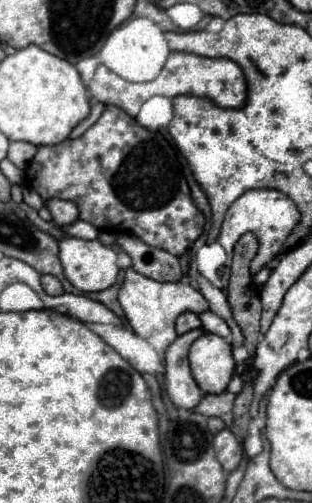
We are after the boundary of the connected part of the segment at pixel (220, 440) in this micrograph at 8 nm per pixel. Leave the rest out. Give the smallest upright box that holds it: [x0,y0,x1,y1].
[213,429,243,473]

